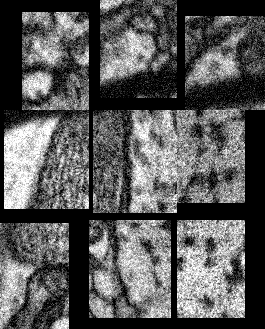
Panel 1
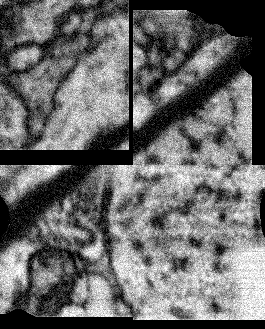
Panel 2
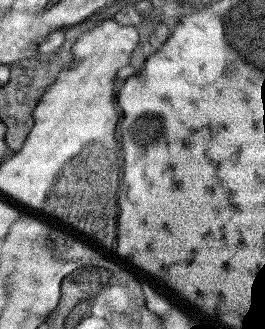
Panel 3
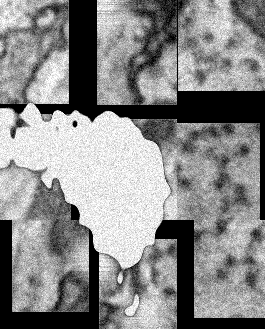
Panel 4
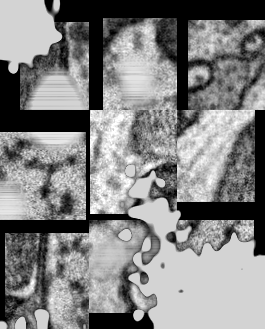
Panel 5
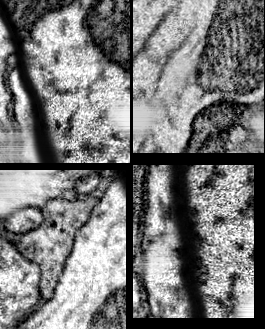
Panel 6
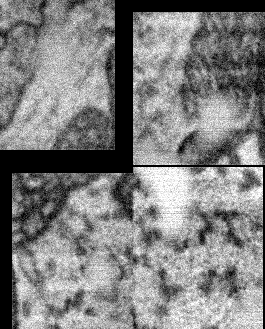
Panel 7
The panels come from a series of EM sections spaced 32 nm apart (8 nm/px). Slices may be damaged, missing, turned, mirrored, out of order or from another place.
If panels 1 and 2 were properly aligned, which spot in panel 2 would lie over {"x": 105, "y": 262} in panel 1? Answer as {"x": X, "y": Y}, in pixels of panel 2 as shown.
{"x": 101, "y": 265}

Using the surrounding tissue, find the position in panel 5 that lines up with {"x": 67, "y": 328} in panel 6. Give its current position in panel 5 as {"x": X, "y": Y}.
{"x": 211, "y": 150}

